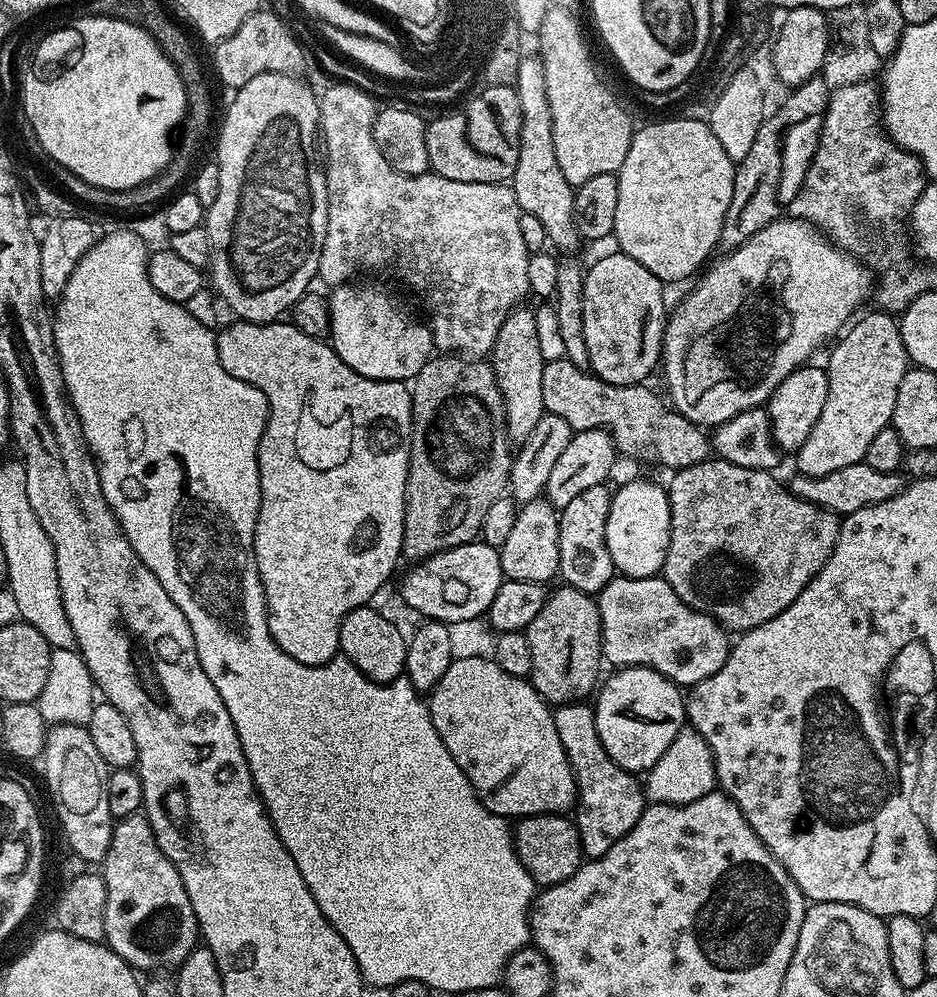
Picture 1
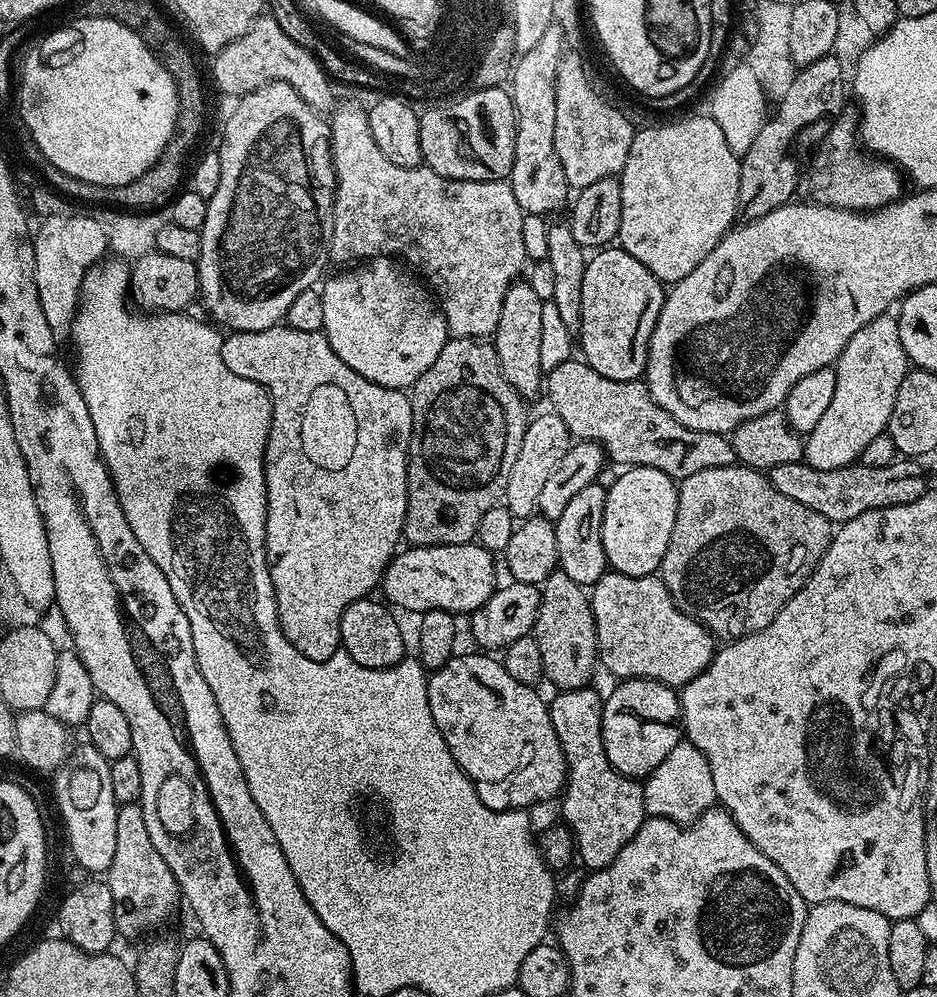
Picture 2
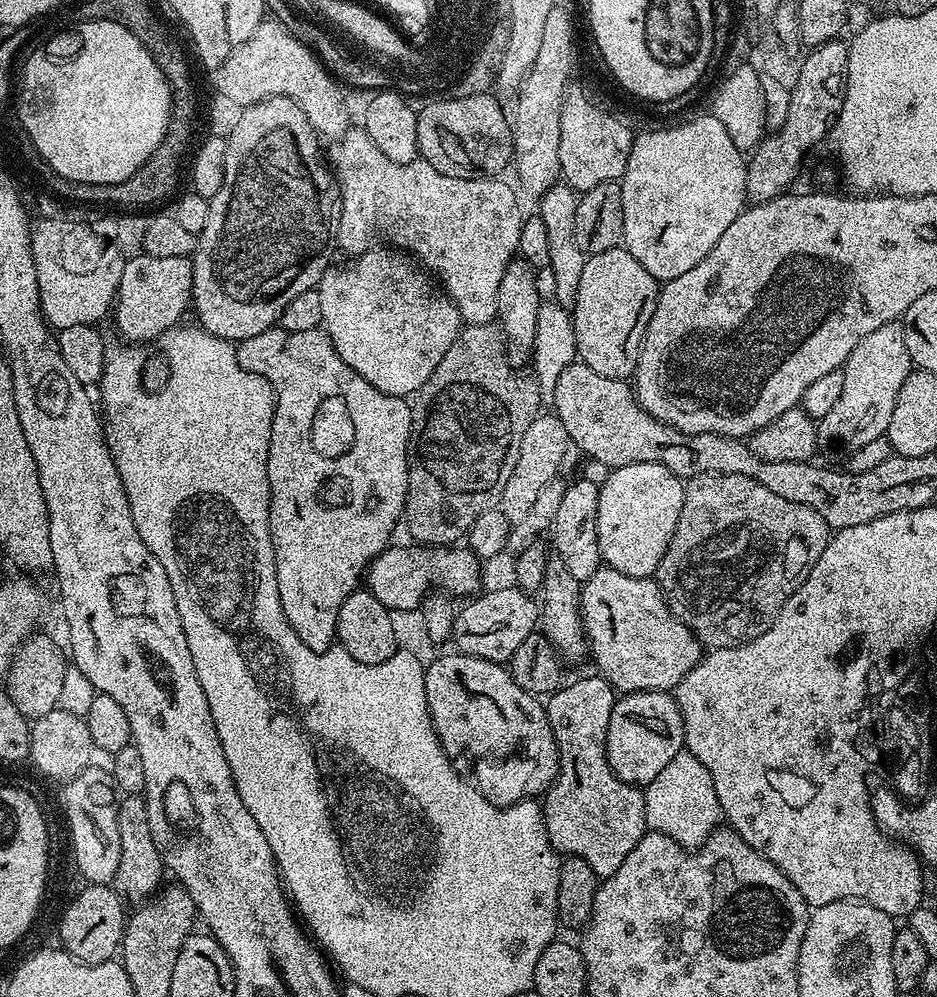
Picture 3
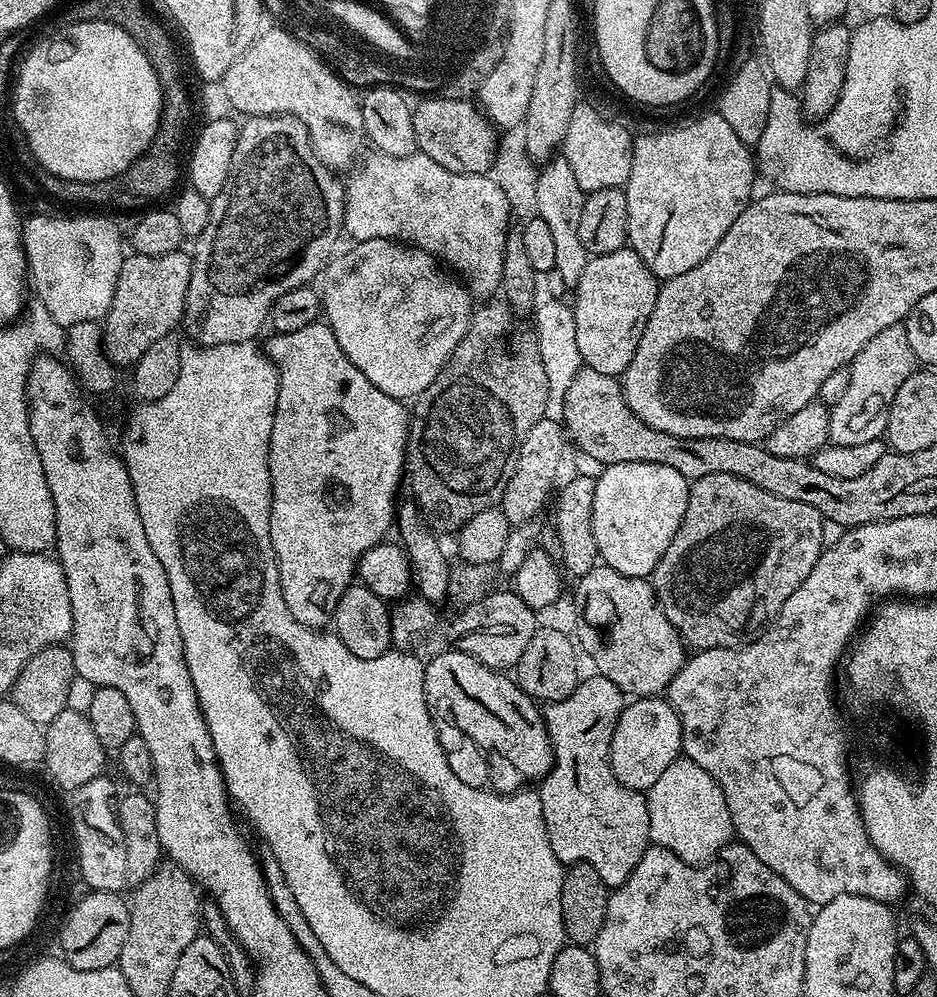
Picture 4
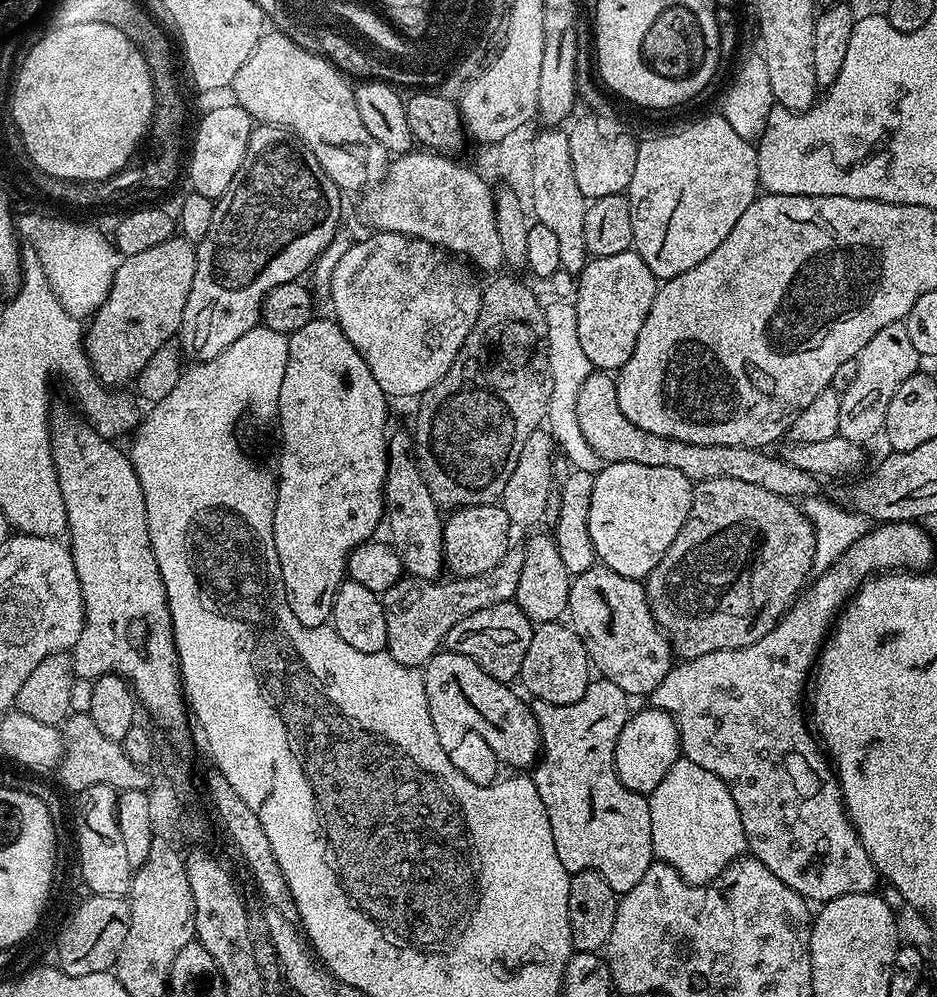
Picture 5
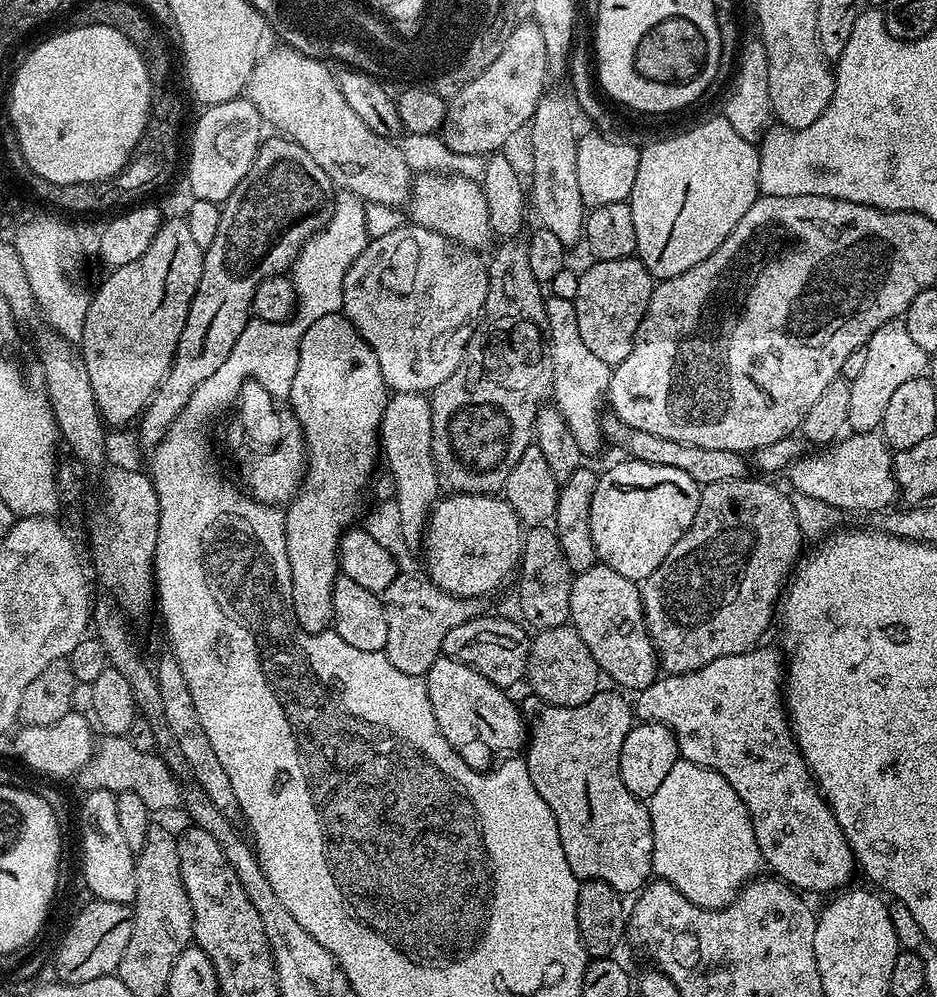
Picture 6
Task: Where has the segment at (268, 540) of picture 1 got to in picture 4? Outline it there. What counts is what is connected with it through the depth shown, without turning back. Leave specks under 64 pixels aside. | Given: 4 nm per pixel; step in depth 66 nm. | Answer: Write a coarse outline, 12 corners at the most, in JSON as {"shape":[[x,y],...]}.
{"shape":[[327,322],[269,335],[270,542],[302,626],[392,532],[410,412]]}

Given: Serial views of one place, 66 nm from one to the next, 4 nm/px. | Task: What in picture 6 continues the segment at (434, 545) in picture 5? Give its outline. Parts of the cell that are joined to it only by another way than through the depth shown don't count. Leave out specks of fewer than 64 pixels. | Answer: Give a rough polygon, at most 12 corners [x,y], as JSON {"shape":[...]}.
{"shape":[[389,397],[381,453],[417,547],[440,494],[431,401]]}

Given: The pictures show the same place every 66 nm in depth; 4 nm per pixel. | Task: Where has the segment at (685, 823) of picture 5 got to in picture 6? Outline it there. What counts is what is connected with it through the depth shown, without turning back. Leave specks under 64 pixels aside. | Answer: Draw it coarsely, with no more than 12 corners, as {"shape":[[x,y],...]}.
{"shape":[[678,758],[647,806],[653,873],[725,908],[762,868],[750,814]]}

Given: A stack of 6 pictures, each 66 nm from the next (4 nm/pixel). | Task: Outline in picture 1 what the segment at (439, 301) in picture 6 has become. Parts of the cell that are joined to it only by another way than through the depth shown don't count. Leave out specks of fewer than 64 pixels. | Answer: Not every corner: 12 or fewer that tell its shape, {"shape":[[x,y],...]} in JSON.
{"shape":[[337,284],[332,348],[366,378],[411,381],[432,329],[382,285]]}

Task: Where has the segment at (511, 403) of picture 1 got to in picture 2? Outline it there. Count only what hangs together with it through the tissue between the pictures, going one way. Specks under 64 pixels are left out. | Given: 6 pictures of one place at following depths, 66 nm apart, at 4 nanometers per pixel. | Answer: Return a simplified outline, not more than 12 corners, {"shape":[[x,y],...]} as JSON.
{"shape":[[527,279],[502,298],[494,343],[522,397],[542,392],[542,306]]}

